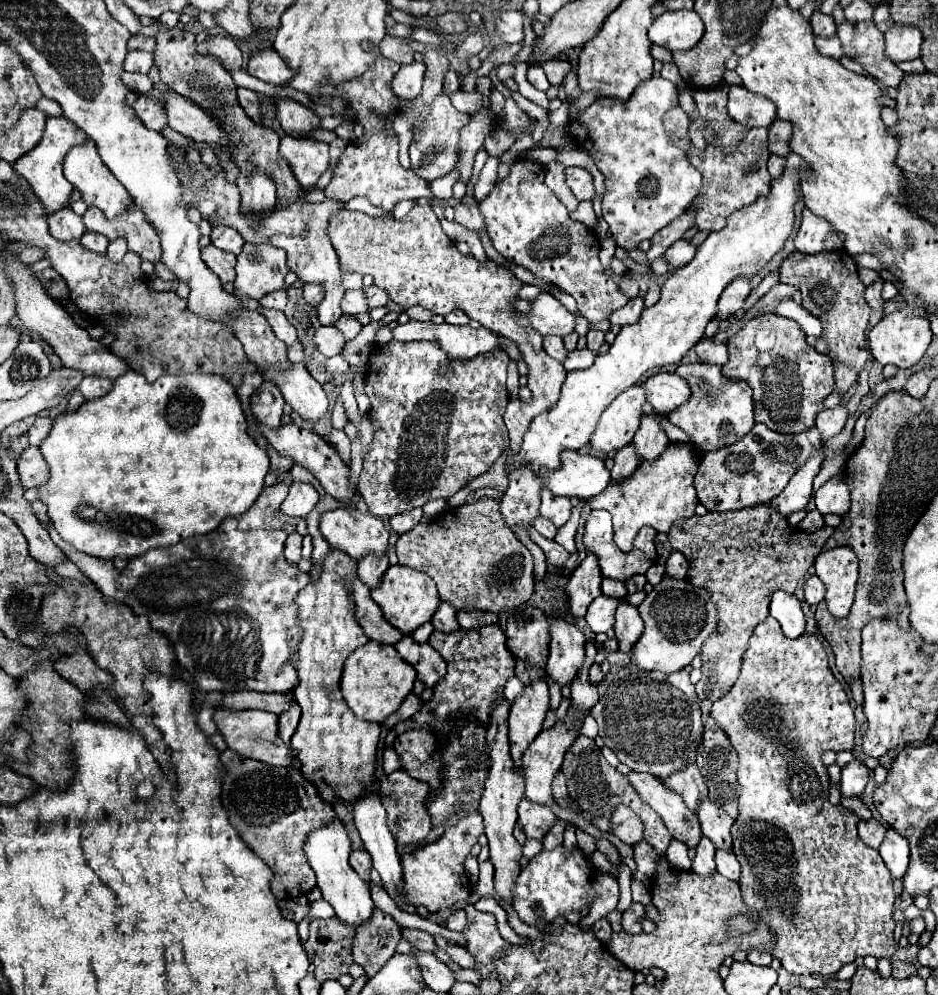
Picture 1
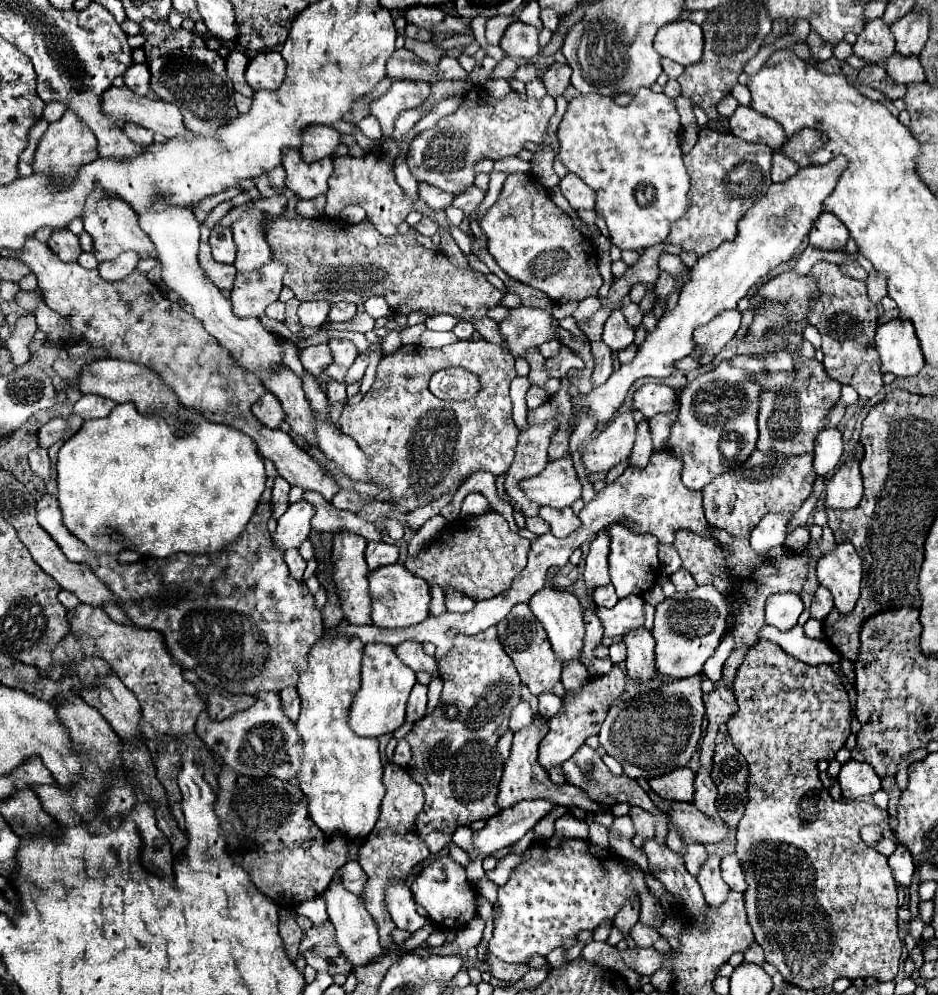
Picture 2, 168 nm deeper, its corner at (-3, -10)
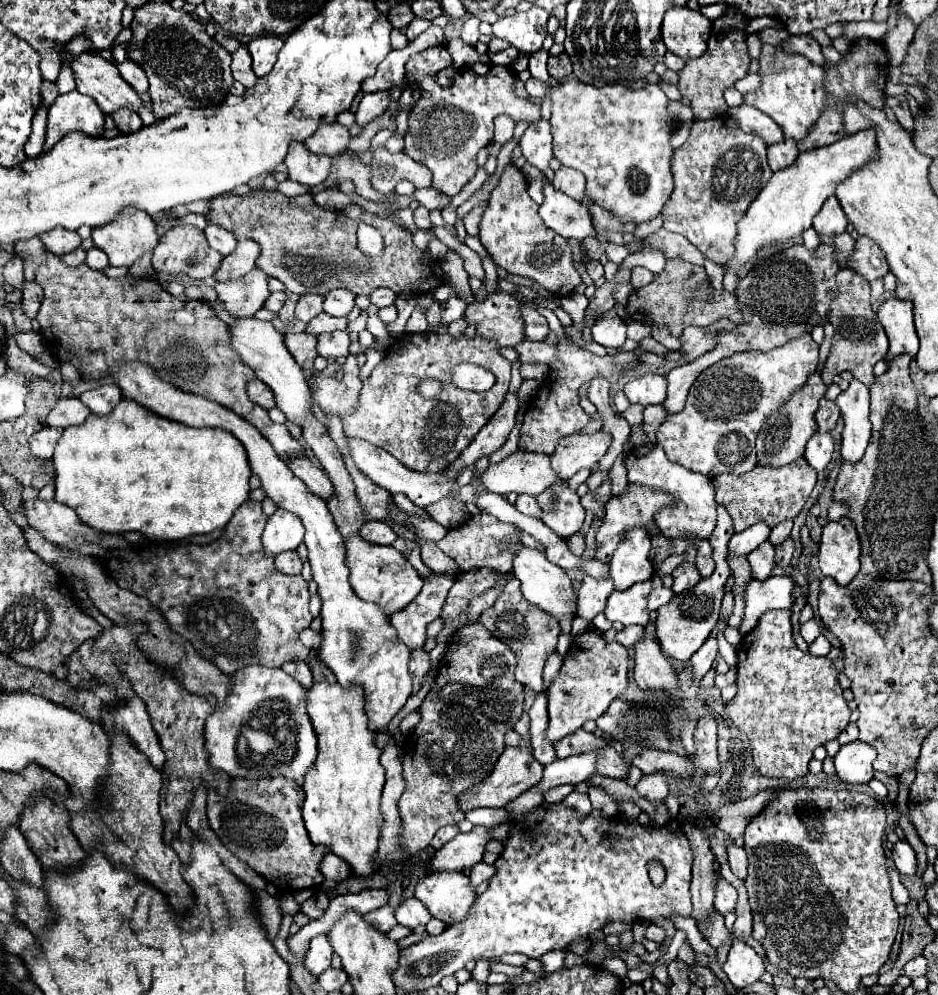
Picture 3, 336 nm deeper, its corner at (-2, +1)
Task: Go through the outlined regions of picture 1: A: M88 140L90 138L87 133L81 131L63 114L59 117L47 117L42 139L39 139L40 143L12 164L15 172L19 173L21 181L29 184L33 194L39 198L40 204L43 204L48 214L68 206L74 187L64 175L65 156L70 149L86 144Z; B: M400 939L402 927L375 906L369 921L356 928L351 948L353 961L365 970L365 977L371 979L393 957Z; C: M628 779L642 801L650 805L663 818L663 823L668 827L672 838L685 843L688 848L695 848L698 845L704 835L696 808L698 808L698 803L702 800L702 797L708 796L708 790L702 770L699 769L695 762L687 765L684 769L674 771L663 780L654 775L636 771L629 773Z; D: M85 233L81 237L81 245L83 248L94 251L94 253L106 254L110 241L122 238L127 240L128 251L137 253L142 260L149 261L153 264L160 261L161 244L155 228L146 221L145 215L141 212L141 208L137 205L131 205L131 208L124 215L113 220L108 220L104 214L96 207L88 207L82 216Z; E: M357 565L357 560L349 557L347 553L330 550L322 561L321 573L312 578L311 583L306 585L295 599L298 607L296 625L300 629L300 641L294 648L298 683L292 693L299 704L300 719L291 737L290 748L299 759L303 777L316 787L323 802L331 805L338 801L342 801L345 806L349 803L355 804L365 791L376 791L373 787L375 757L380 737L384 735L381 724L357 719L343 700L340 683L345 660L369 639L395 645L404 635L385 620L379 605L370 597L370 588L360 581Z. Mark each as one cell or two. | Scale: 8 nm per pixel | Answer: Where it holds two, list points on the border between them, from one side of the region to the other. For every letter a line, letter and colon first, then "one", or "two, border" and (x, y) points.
A: one
B: one
C: two, border (662, 780), (663, 784), (676, 792), (683, 802), (695, 811)
D: two, border (85, 232), (98, 232), (109, 241)
E: two, border (356, 574), (349, 580), (350, 599), (354, 604), (355, 620), (369, 638)

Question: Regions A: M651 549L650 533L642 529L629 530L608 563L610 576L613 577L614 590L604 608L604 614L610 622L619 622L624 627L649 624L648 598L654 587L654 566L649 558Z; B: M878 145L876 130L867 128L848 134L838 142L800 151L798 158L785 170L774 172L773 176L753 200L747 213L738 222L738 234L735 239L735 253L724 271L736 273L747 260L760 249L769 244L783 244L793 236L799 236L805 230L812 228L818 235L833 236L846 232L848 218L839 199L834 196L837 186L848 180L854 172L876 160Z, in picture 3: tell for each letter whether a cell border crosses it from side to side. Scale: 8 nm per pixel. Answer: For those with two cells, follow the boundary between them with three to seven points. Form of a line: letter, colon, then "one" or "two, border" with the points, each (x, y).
A: two, border (652, 579), (649, 578), (637, 582), (627, 589), (614, 589)
B: two, border (833, 195), (820, 207), (812, 219), (812, 226)

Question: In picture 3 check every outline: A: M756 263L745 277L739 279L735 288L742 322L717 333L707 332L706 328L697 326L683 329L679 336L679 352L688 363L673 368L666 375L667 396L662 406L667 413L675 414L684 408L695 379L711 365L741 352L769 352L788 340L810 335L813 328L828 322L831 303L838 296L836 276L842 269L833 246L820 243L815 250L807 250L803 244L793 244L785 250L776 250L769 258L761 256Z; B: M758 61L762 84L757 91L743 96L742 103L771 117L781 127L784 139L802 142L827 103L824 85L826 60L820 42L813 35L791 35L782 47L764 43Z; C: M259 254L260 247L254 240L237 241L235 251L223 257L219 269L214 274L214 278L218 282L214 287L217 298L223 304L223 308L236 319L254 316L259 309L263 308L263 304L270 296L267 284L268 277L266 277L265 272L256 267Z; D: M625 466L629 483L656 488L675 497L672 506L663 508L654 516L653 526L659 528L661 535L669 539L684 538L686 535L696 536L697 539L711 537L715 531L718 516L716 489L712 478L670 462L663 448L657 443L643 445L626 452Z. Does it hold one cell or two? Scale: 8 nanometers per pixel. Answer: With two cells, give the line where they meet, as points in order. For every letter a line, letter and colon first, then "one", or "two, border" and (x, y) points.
A: two, border (716, 333), (712, 348), (688, 363)
B: two, border (782, 47), (786, 52), (804, 55), (811, 62), (823, 67)
C: two, border (256, 267), (253, 267), (238, 279), (218, 282)
D: one

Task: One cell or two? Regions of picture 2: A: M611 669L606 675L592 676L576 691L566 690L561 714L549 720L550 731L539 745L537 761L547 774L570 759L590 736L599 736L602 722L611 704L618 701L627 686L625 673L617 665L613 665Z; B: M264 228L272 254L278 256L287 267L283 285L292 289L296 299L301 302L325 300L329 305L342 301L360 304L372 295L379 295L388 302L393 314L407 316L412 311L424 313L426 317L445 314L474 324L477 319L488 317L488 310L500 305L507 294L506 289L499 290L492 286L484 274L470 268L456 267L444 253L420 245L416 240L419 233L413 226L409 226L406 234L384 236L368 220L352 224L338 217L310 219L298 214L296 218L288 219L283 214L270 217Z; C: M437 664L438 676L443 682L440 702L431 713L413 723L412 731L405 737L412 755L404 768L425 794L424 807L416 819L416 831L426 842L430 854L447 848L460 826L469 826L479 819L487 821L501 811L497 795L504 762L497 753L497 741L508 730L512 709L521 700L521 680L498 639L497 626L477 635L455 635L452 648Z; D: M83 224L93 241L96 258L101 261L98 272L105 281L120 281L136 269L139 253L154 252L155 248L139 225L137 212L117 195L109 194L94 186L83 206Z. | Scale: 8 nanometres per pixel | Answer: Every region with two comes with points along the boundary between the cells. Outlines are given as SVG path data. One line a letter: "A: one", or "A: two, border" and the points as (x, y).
A: one
B: one
C: one
D: two, border (138, 254), (133, 250), (125, 250), (114, 258), (101, 262)

